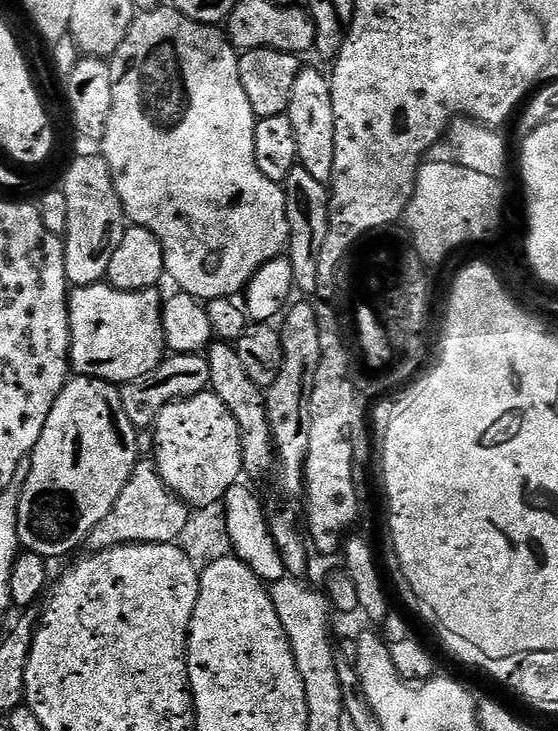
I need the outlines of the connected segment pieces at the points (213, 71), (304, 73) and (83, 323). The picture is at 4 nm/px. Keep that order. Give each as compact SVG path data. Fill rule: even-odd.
M164 6L159 10L141 11L133 19L122 46L118 46L116 55L110 60L113 74L110 116L108 124L104 127L104 137L98 141L99 155L103 156L104 161L110 166L114 190L122 202L125 217L135 227L150 230L158 238L158 242L162 242L167 279L169 281L172 279L179 291L190 294L201 302L214 298L239 297L259 268L287 249L288 235L290 235L290 222L286 218L286 194L283 187L270 182L270 178L266 178L266 174L258 170L258 162L254 158L254 130L258 118L246 98L246 90L243 87L236 88L236 79L240 77L239 65L240 56L237 49L232 47L231 40L219 27L188 20L171 6Z
M301 67L298 78L294 78L294 91L290 94L286 115L290 118L290 126L294 126L299 167L305 168L314 182L331 185L334 174L334 98L329 77L316 68Z
M107 282L72 288L68 298L68 317L72 331L72 348L68 352L71 371L76 376L91 376L93 380L106 380L117 386L126 385L134 378L142 378L153 372L166 356L160 317L162 296L158 293L156 288L123 292Z

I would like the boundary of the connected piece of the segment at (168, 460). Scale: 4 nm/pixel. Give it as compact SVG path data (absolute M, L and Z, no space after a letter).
M213 390L172 400L156 415L156 456L160 477L192 506L221 503L244 472L242 438L234 414Z

